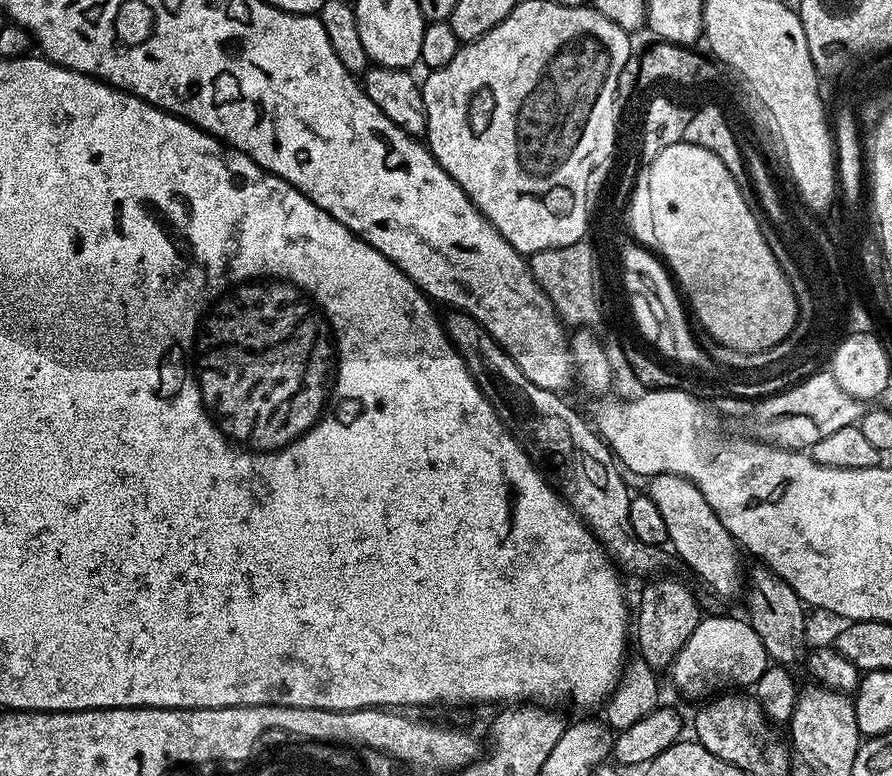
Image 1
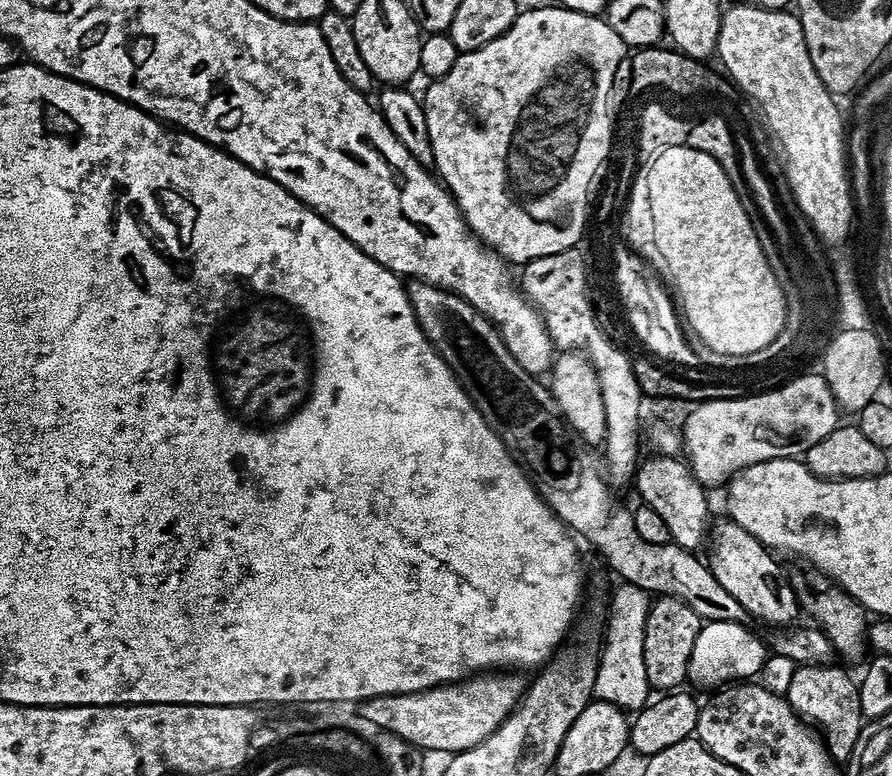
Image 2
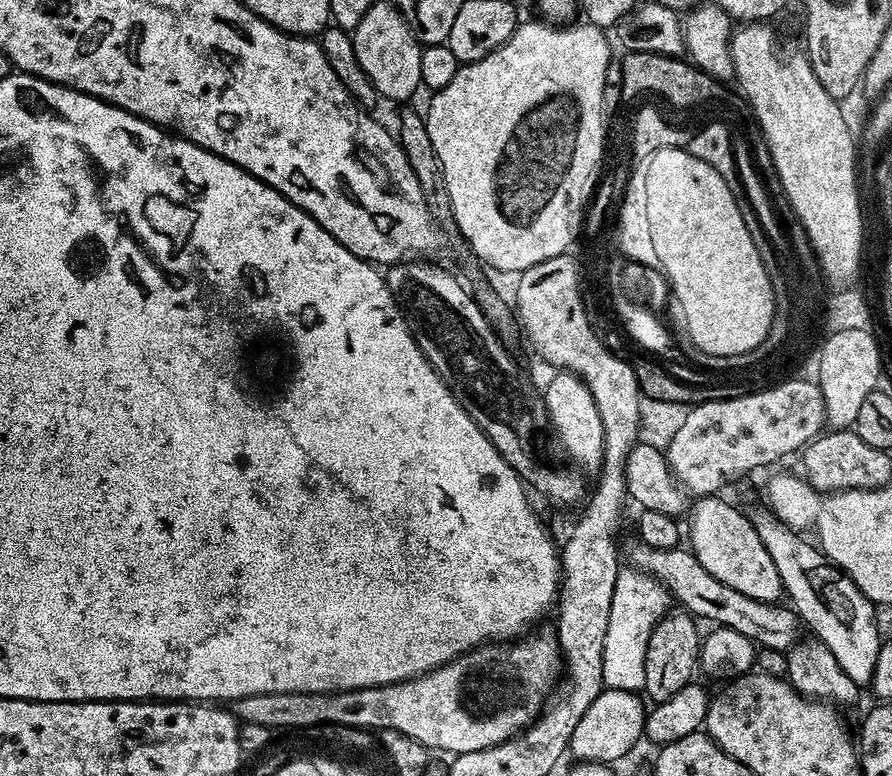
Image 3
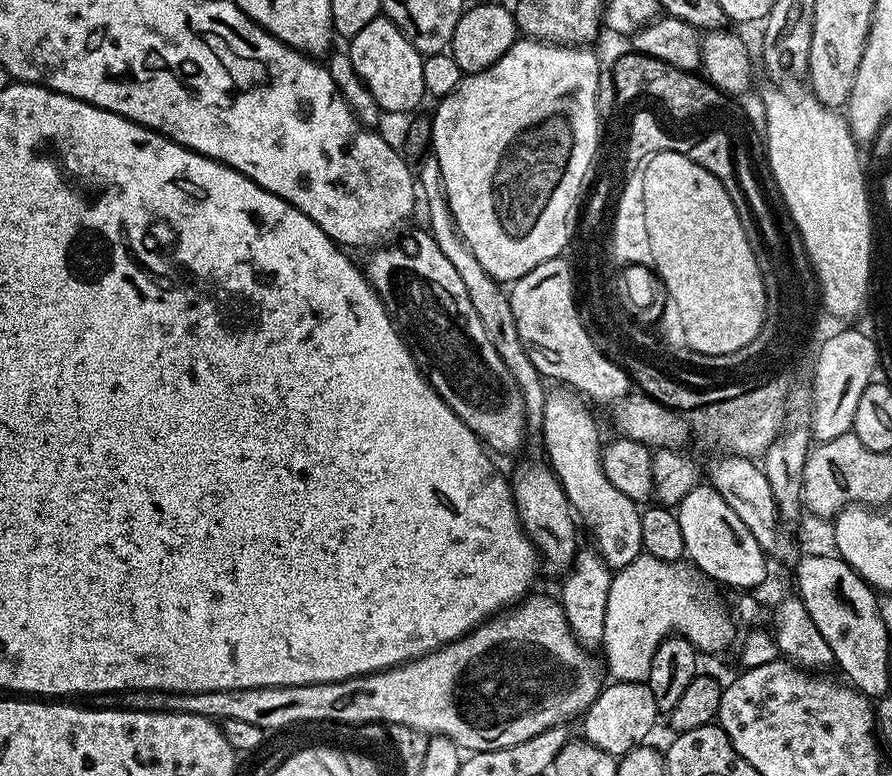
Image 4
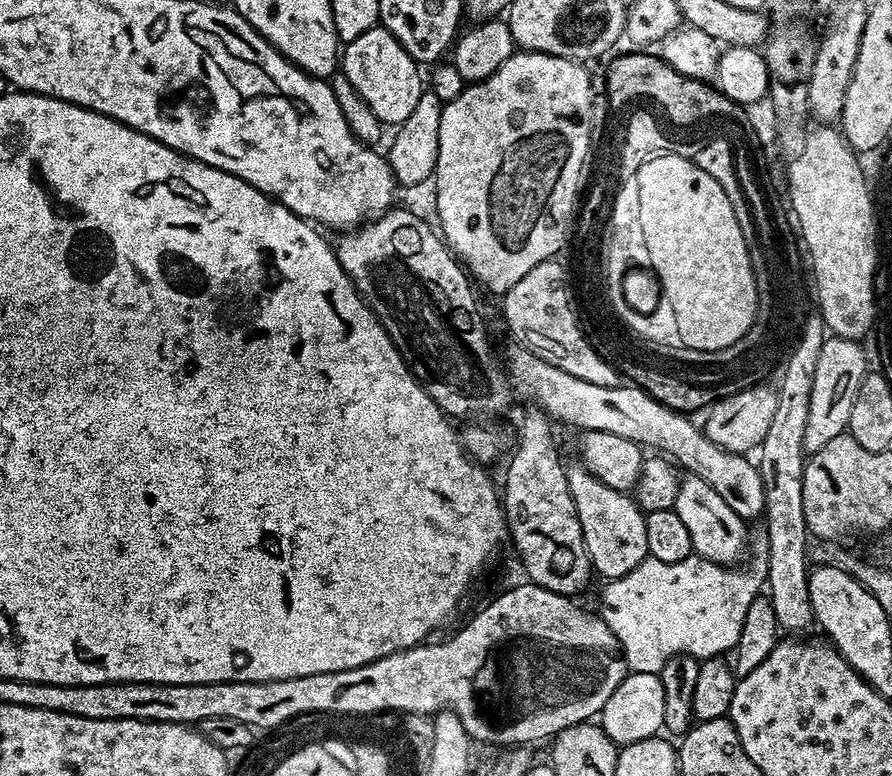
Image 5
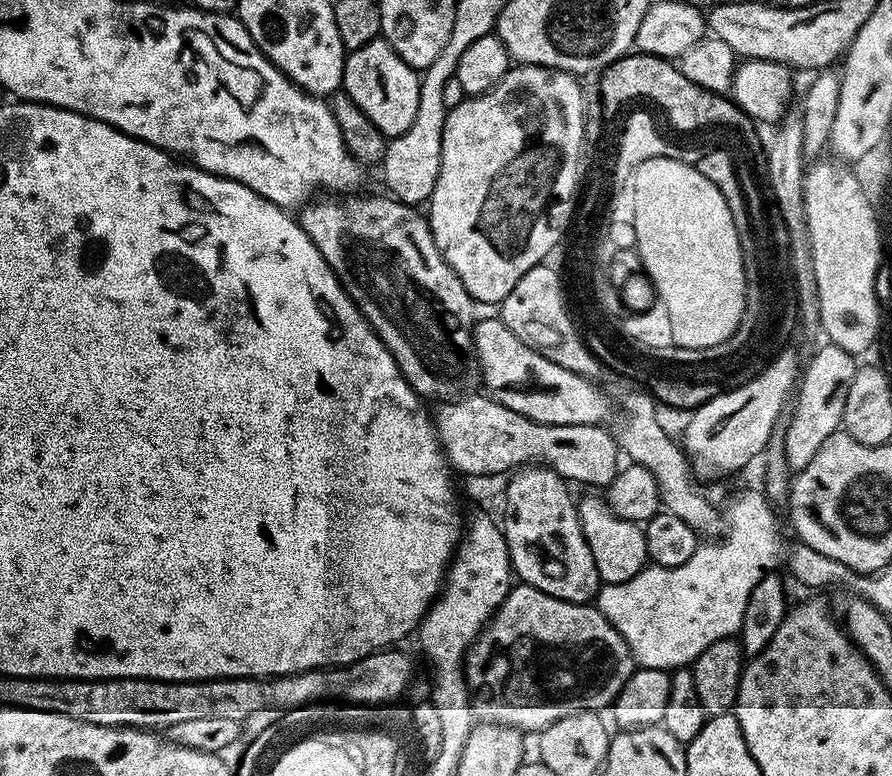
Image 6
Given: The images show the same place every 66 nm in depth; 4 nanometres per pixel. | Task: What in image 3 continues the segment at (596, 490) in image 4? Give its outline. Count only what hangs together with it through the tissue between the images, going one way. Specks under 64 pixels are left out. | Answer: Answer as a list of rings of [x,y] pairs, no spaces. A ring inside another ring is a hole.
[[[556,370],[551,373],[548,385],[543,385],[544,405],[548,408],[551,431],[564,449],[567,459],[575,467],[588,474],[599,473],[604,462],[604,435],[602,434],[602,414],[594,402],[594,394],[586,382],[573,372]]]

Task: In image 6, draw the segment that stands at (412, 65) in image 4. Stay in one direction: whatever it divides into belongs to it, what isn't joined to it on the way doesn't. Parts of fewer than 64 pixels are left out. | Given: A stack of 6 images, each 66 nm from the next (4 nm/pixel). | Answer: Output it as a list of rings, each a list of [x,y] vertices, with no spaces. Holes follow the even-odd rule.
[[[377,38],[366,42],[366,46],[351,49],[344,57],[343,91],[358,102],[358,110],[382,130],[386,138],[400,136],[409,130],[418,111],[419,86],[421,77],[388,44],[387,40]]]

